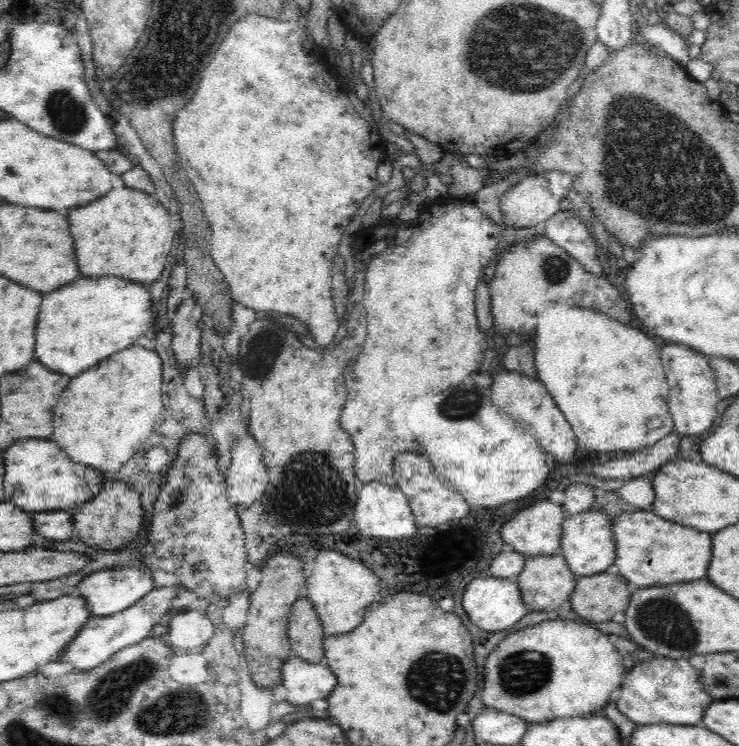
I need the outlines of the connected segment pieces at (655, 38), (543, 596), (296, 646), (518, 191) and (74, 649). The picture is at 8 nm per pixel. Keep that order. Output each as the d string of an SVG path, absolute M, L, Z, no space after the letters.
M644 22L637 31L646 40L646 45L652 49L660 48L674 60L685 64L690 60L687 49L687 39L676 31L668 30L663 24L649 24Z
M562 554L527 556L522 572L515 578L519 586L523 601L528 608L536 610L540 602L546 602L544 612L556 610L563 602L569 600L571 592L575 589L577 576L573 574Z
M307 596L292 605L287 635L291 650L302 660L319 663L325 656L323 626Z
M529 174L522 181L506 189L499 205L504 217L504 223L518 229L530 228L540 224L540 222L546 222L560 211L560 201L561 199L552 194L549 182L544 175Z
M178 585L162 586L162 588L152 589L151 592L125 611L105 617L91 616L88 618L88 622L84 624L84 628L80 628L78 636L64 648L64 654L56 661L71 662L74 670L87 671L100 666L116 652L130 648L134 644L140 644L142 640L152 636L156 624L167 616L166 614L172 609L170 608L172 606L170 600L174 596L178 596L178 592L180 592Z

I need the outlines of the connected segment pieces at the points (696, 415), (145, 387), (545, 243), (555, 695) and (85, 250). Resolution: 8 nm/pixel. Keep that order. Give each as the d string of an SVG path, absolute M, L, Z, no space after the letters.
M672 344L662 348L662 364L666 368L670 390L667 402L674 418L674 426L680 434L702 434L716 420L716 405L721 398L716 392L714 370L708 366L708 362L704 356L683 345Z
M130 346L113 354L80 376L72 378L54 408L54 434L50 438L58 442L60 448L78 464L86 464L104 476L113 477L153 433L156 418L163 409L162 383L163 363L155 350Z
M536 235L529 241L520 241L508 247L499 258L494 275L488 285L491 313L494 317L493 326L504 337L509 334L524 335L536 331L536 323L540 314L548 307L560 304L576 304L580 308L594 308L594 310L603 312L628 325L637 324L635 315L631 310L631 304L624 297L619 285L607 280L605 275L594 275L588 272L578 259L560 248L546 235Z
M544 620L526 626L506 636L486 658L482 702L486 709L496 709L519 716L528 722L542 722L564 717L584 717L604 708L610 701L612 690L621 686L624 665L620 653L608 642L608 636L572 620Z
M113 188L100 200L86 204L82 208L72 208L68 212L68 220L72 226L76 258L80 272L84 276L122 276L136 282L148 282L146 286L158 280L163 273L177 231L172 228L170 213L160 202L156 203L148 193L136 188Z

